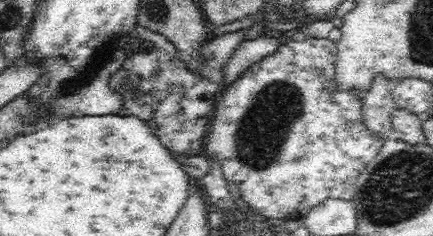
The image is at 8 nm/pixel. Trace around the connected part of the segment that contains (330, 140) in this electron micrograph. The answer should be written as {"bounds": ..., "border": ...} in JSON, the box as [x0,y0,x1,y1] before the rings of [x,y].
{"bounds":[203,35,383,220],"border":[[[311,35],[307,39],[293,39],[285,45],[271,53],[269,57],[257,61],[257,64],[251,65],[243,75],[240,75],[224,87],[222,98],[216,105],[214,119],[210,122],[209,131],[203,139],[203,152],[207,159],[213,158],[221,164],[221,170],[225,179],[236,183],[240,190],[241,202],[249,205],[269,218],[286,220],[289,218],[304,217],[318,203],[327,199],[353,200],[355,196],[355,183],[365,165],[369,163],[378,153],[383,139],[375,135],[364,122],[362,114],[361,91],[358,89],[345,89],[340,91],[335,83],[334,65],[337,59],[337,44],[328,38],[315,38]]]}

